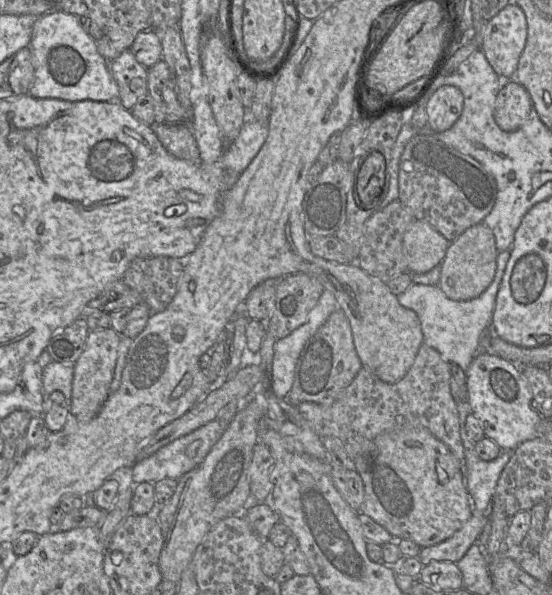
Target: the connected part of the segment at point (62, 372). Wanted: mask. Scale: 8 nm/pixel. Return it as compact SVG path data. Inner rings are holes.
M51 361L43 367L42 394L45 405L49 404L49 397L54 391L60 391L68 403L71 400L74 364L63 364Z

